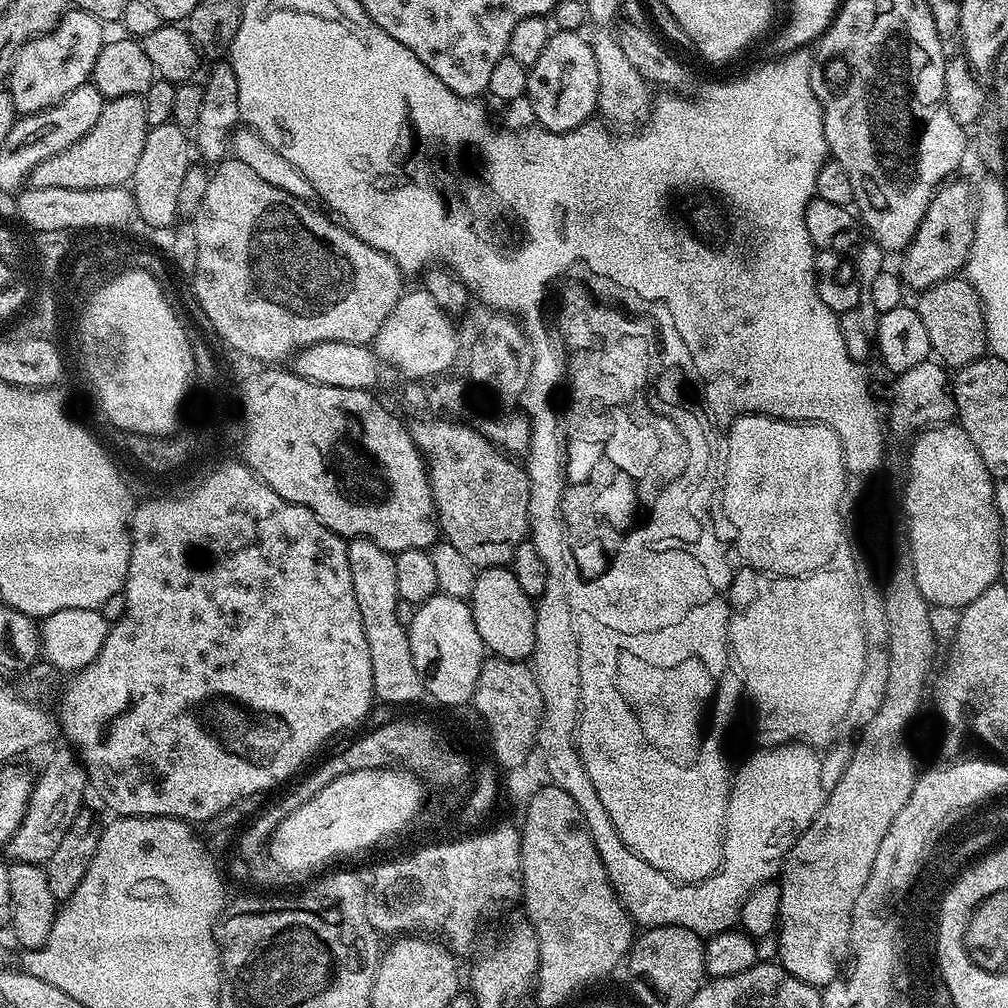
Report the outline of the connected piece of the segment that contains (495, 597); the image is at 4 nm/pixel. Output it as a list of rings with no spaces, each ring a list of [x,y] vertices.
[[[511,567],[481,568],[476,573],[474,590],[470,597],[474,626],[478,626],[478,638],[492,656],[507,660],[527,661],[534,650],[534,626],[536,606],[533,597],[518,586]]]

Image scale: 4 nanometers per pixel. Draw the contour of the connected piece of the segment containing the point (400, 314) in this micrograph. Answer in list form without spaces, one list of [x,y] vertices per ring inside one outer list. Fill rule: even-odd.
[[[417,290],[405,291],[396,304],[395,310],[378,330],[374,347],[376,353],[388,364],[388,367],[400,372],[412,382],[424,382],[439,377],[456,360],[460,352],[460,336],[456,333],[456,324],[451,315],[434,302],[429,292]]]

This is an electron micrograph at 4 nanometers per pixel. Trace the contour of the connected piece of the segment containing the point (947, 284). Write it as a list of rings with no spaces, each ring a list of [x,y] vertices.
[[[967,279],[940,280],[921,291],[918,298],[920,301],[915,301],[914,307],[926,325],[926,335],[930,338],[932,356],[945,369],[959,370],[985,355],[988,335],[984,321],[984,304]]]

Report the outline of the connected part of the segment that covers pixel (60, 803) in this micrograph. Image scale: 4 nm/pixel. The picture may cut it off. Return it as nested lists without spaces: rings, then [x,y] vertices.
[[[63,747],[49,758],[44,773],[35,777],[28,813],[22,818],[6,849],[7,855],[12,855],[13,861],[21,864],[47,865],[50,854],[54,854],[54,849],[62,842],[63,835],[83,809],[84,794],[87,794],[89,787],[88,775],[75,751]]]

